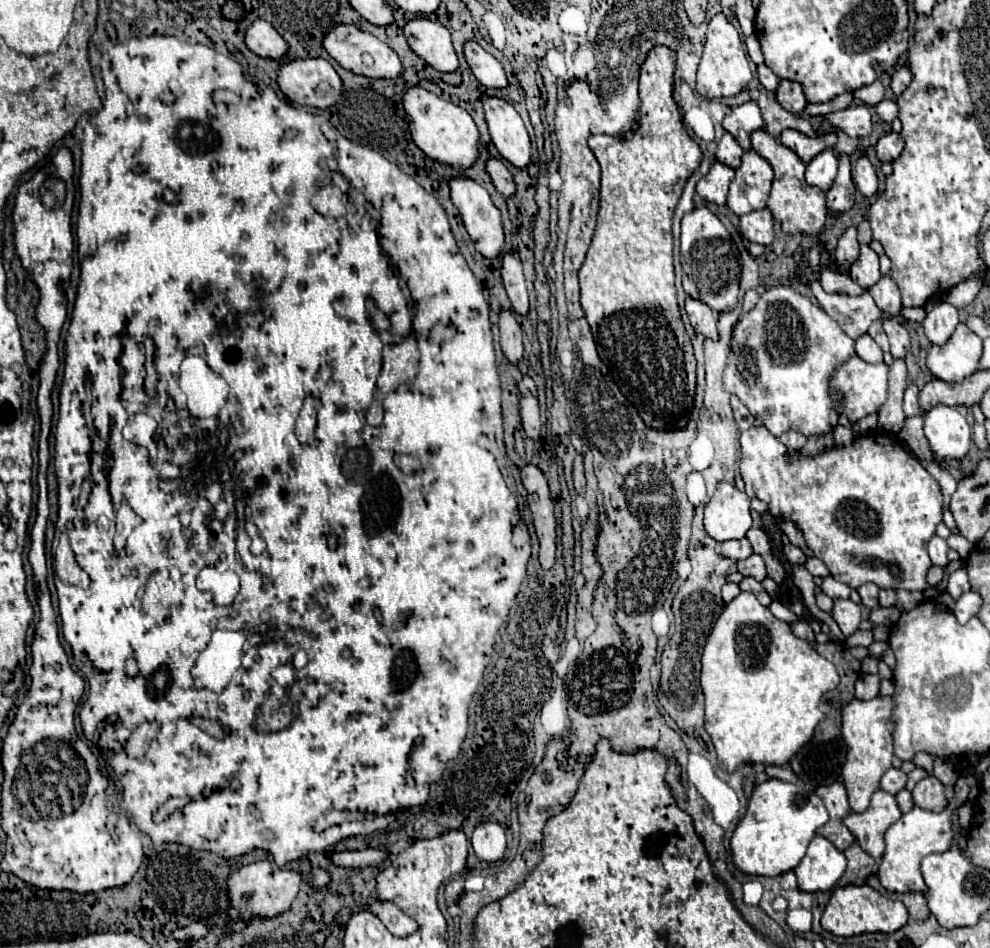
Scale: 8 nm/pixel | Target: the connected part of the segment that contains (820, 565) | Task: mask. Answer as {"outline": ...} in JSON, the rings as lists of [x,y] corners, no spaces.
{"outline":[[[808,558],[808,562],[806,562],[804,566],[806,566],[808,572],[814,574],[814,576],[822,576],[822,578],[824,578],[824,576],[830,576],[826,564],[824,564],[820,558]]]}

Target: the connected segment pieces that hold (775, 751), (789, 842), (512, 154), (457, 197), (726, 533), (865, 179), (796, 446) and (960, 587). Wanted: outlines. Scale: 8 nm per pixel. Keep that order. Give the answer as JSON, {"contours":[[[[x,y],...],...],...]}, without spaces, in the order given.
{"contours":[[[[740,592],[730,604],[726,604],[712,634],[708,636],[702,654],[700,684],[706,696],[706,732],[716,748],[720,768],[724,772],[734,772],[740,764],[788,764],[824,720],[818,704],[826,692],[838,688],[840,676],[832,662],[820,656],[806,640],[794,636],[788,622],[778,620],[770,608],[762,606],[754,598],[754,594]]],[[[770,778],[762,784],[756,784],[748,812],[740,820],[730,842],[734,862],[744,874],[758,876],[780,876],[788,870],[794,870],[804,858],[810,840],[816,836],[816,830],[826,822],[828,812],[822,800],[804,782],[788,784]]],[[[486,98],[484,112],[492,142],[502,158],[512,162],[516,168],[526,168],[530,164],[532,150],[520,114],[502,98]]],[[[454,178],[454,180],[450,180],[450,192],[452,192],[452,202],[460,208],[464,226],[466,226],[470,238],[474,240],[476,250],[484,258],[496,258],[502,252],[502,246],[504,246],[504,228],[502,228],[502,214],[492,204],[490,194],[478,182],[474,182],[470,178]]],[[[720,482],[704,510],[706,532],[718,540],[740,540],[752,526],[750,500],[730,482]]],[[[862,156],[856,164],[854,164],[854,182],[856,182],[856,188],[862,196],[870,198],[878,192],[878,174],[874,170],[874,166],[870,164],[870,160],[866,156]]],[[[790,430],[790,432],[786,432],[786,434],[780,436],[780,442],[782,442],[786,448],[790,448],[790,450],[800,450],[800,448],[806,444],[806,438],[804,438],[800,432]]],[[[962,566],[962,568],[958,568],[956,572],[952,572],[950,574],[950,578],[948,578],[948,588],[946,588],[946,592],[954,598],[954,600],[958,600],[966,590],[970,590],[970,582],[968,582],[968,574],[966,574],[966,568]]]]}

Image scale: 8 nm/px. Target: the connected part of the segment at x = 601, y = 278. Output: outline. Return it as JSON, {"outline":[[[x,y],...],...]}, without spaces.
{"outline":[[[656,46],[650,50],[648,60],[640,68],[640,128],[630,140],[606,134],[588,140],[602,166],[602,188],[596,232],[578,272],[582,310],[594,334],[598,356],[608,366],[622,394],[652,430],[684,430],[690,422],[696,394],[696,358],[676,302],[672,216],[686,180],[702,164],[702,150],[684,130],[680,110],[672,98],[674,64],[676,54],[670,48]]]}

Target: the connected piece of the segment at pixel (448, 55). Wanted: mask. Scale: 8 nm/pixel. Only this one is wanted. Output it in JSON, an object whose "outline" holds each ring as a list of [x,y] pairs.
{"outline":[[[428,18],[410,20],[404,28],[410,48],[440,72],[454,72],[458,68],[458,56],[452,48],[450,30]]]}

